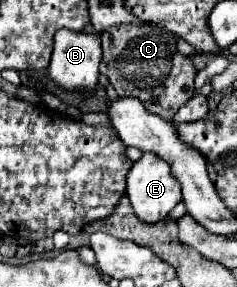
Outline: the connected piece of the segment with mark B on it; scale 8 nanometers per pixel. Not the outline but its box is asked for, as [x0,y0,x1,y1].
[49,29,101,89]

